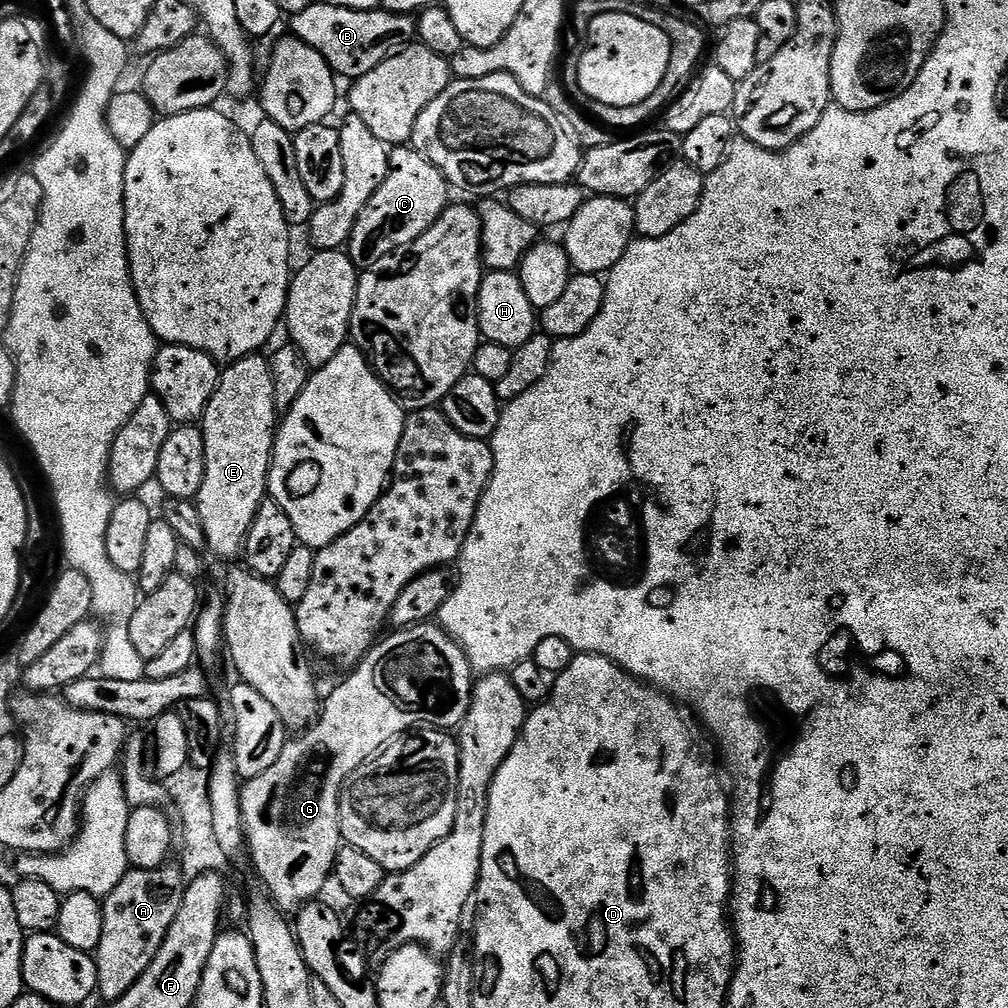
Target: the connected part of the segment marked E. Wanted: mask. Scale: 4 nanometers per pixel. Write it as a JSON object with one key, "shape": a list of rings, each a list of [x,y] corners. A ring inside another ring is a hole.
{"shape":[[[260,354],[233,360],[221,371],[214,394],[204,411],[202,431],[206,442],[206,474],[202,490],[196,495],[196,509],[202,518],[207,551],[220,560],[232,560],[244,551],[244,539],[268,496],[268,467],[272,464],[272,446],[276,442],[278,413],[274,402],[274,378],[268,360]]]}

